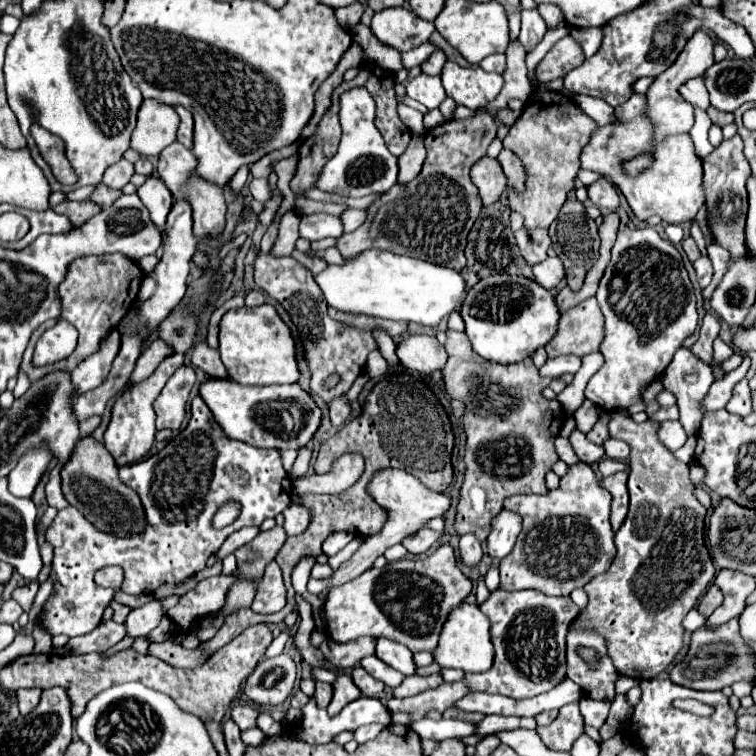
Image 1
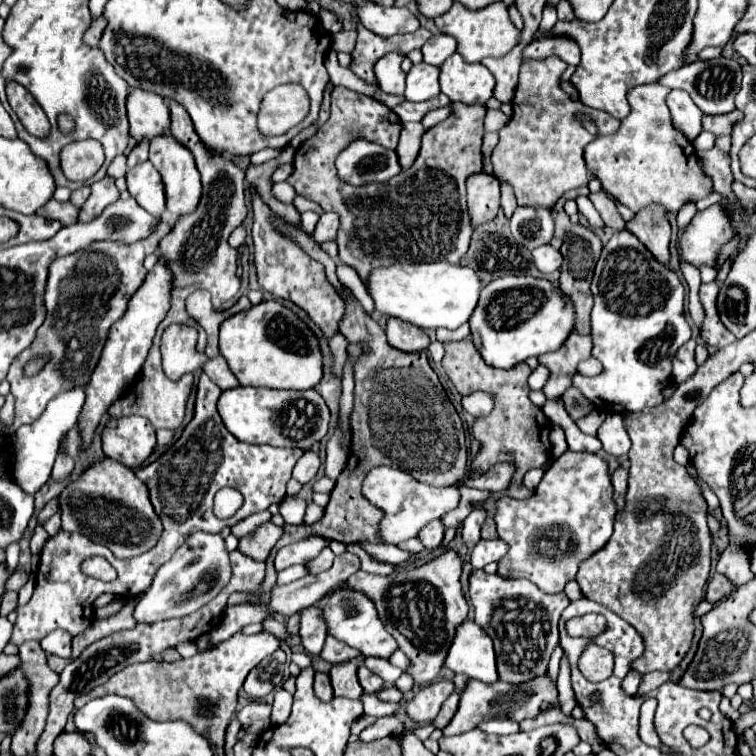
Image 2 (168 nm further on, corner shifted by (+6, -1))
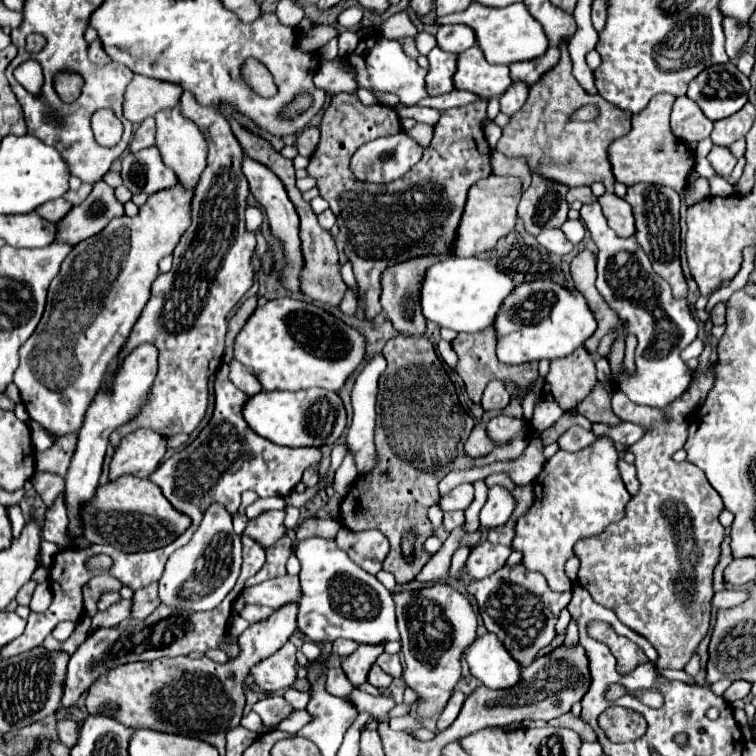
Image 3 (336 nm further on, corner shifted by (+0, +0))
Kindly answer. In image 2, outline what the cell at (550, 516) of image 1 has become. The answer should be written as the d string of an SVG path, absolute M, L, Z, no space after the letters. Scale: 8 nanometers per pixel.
M567 450L547 466L531 498L515 500L505 496L497 502L497 514L495 514L497 532L499 538L509 544L509 552L499 562L499 574L503 578L527 578L549 594L563 592L565 584L575 578L579 562L605 546L605 542L613 534L615 514L617 506L613 500L613 484L607 462L597 454Z

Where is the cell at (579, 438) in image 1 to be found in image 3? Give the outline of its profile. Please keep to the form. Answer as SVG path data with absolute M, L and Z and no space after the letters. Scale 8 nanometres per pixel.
M571 427L571 429L567 429L567 431L559 437L557 443L559 443L559 447L561 447L563 451L579 451L579 449L595 443L595 439L597 439L597 437L595 437L591 431L585 431L583 427Z

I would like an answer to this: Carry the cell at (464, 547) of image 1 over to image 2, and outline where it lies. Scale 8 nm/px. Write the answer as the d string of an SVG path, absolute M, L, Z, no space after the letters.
M475 508L475 510L463 520L461 532L463 532L463 540L465 540L467 544L473 546L473 544L479 542L479 530L481 530L481 524L485 522L485 518L487 518L485 508Z

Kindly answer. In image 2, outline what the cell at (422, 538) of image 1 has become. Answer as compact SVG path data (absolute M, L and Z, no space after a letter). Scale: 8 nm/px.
M433 520L433 522L429 522L429 524L421 530L419 538L423 540L423 544L425 544L427 550L435 550L435 548L441 546L443 534L445 534L445 526L443 526L443 522L441 522L441 520Z

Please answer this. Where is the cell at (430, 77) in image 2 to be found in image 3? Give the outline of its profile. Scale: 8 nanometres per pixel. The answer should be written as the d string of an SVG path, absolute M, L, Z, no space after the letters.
M435 47L435 49L429 51L427 59L429 59L429 69L427 69L427 75L425 75L425 87L427 87L429 97L449 93L453 89L451 77L455 73L457 55L441 53L441 49Z

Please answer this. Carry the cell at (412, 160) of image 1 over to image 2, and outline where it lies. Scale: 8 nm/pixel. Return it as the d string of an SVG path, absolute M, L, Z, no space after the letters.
M415 122L403 124L403 128L401 128L401 138L399 138L399 144L397 144L397 148L395 148L403 170L409 168L409 166L415 162L415 158L417 158L417 154L419 154L419 146L421 146L421 136L423 136L423 132L425 132L425 130L423 130L421 124L415 124Z

